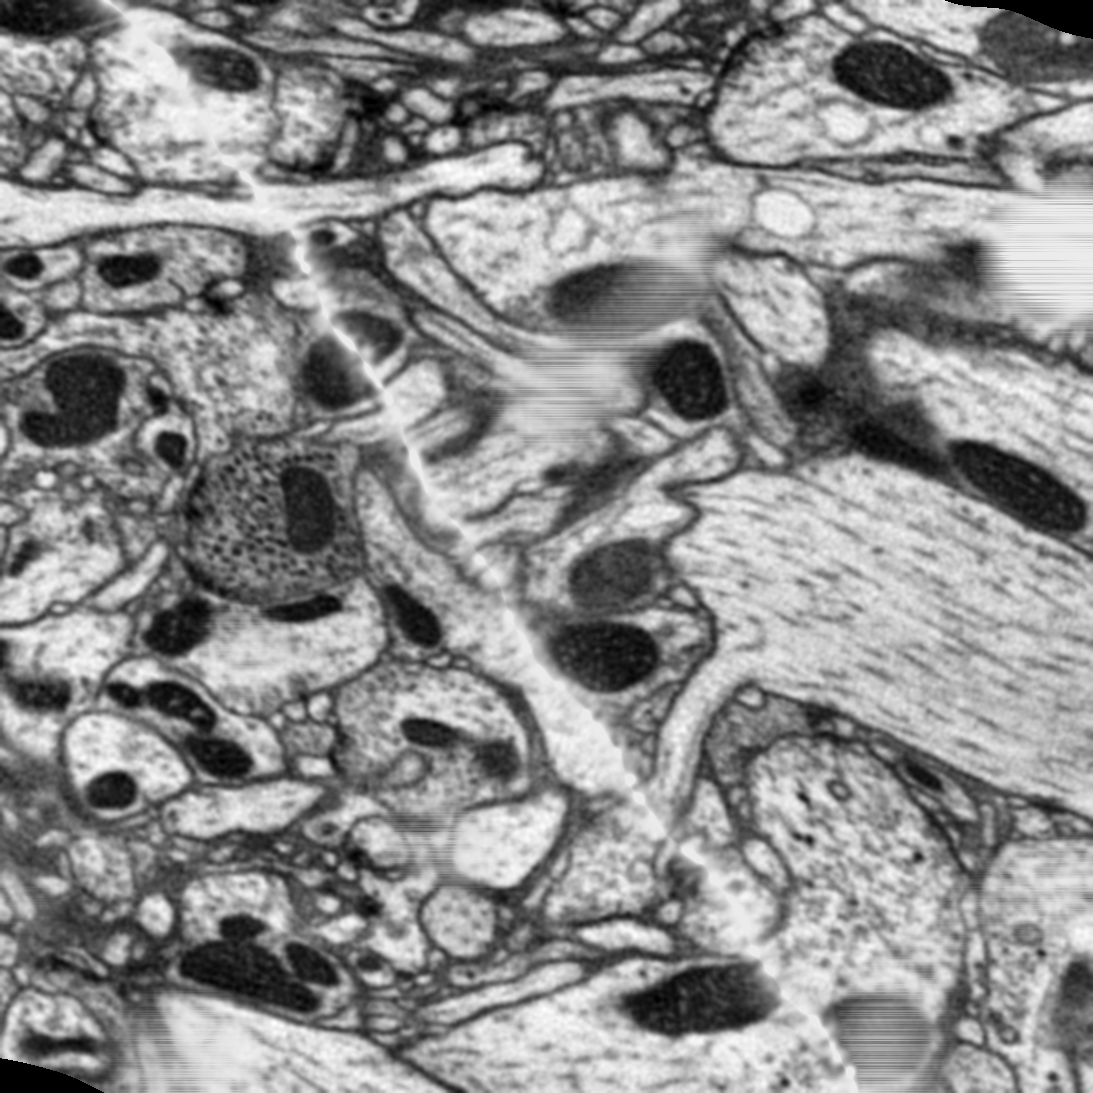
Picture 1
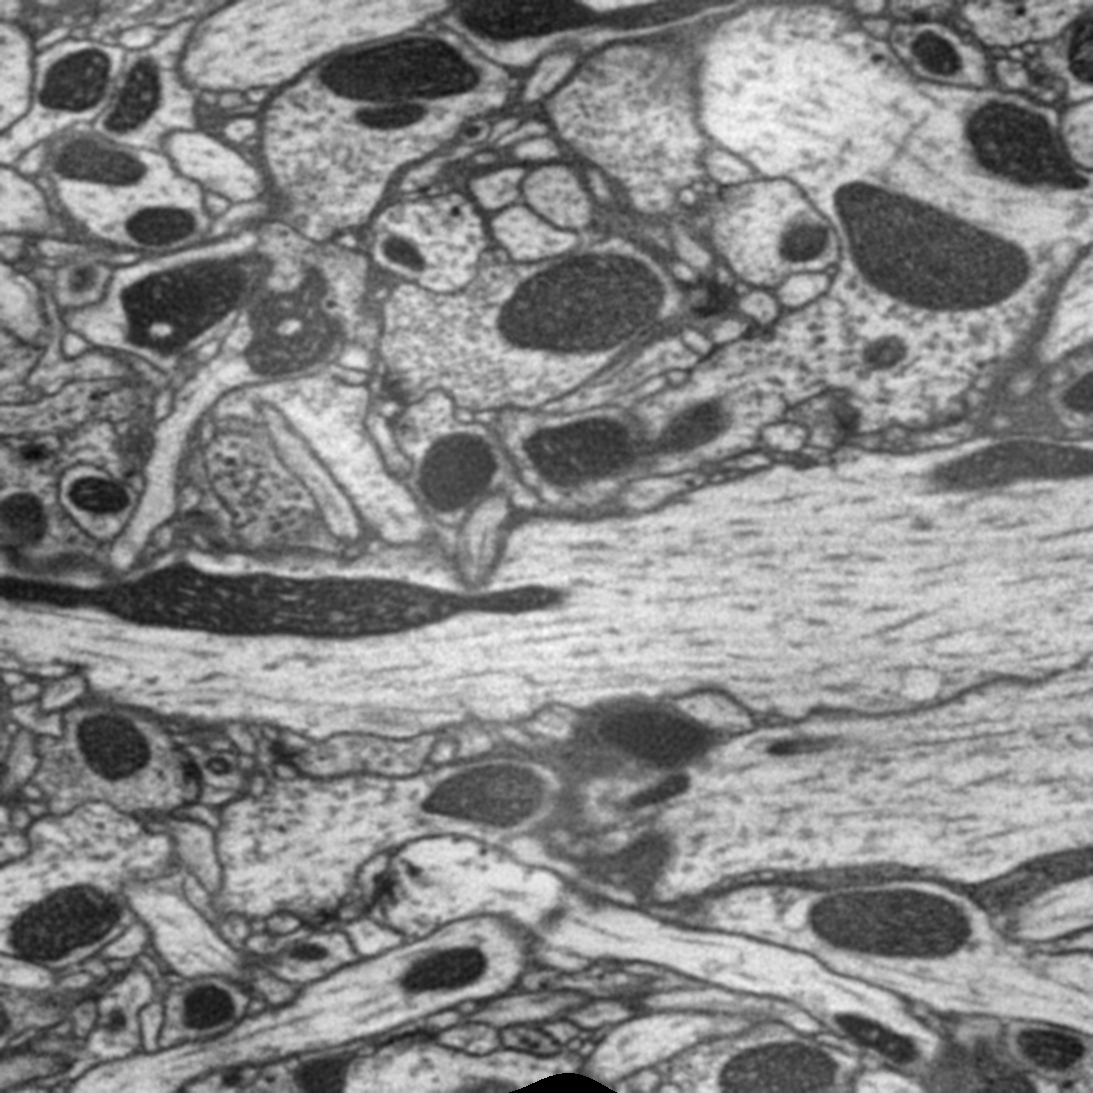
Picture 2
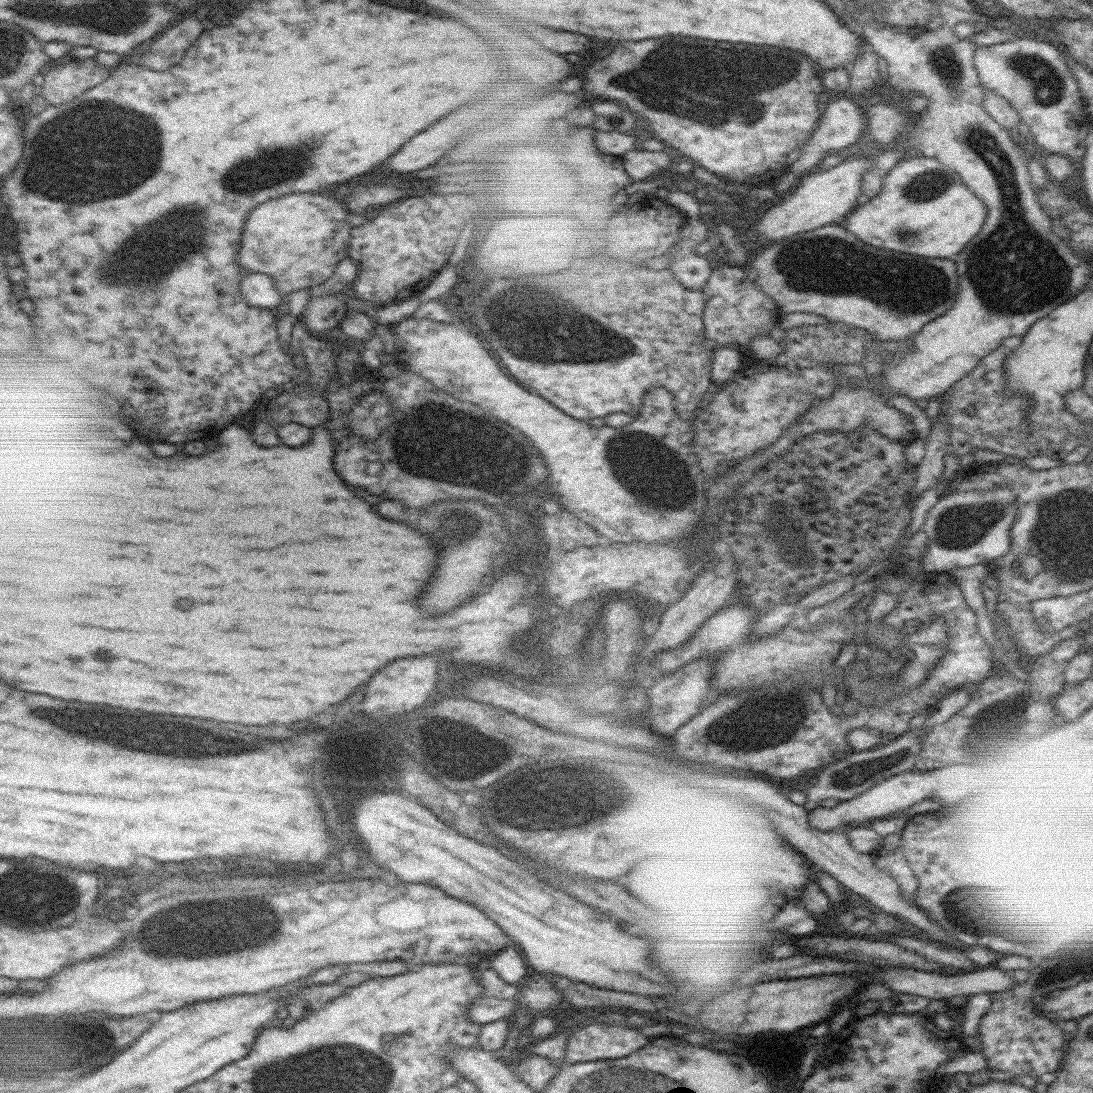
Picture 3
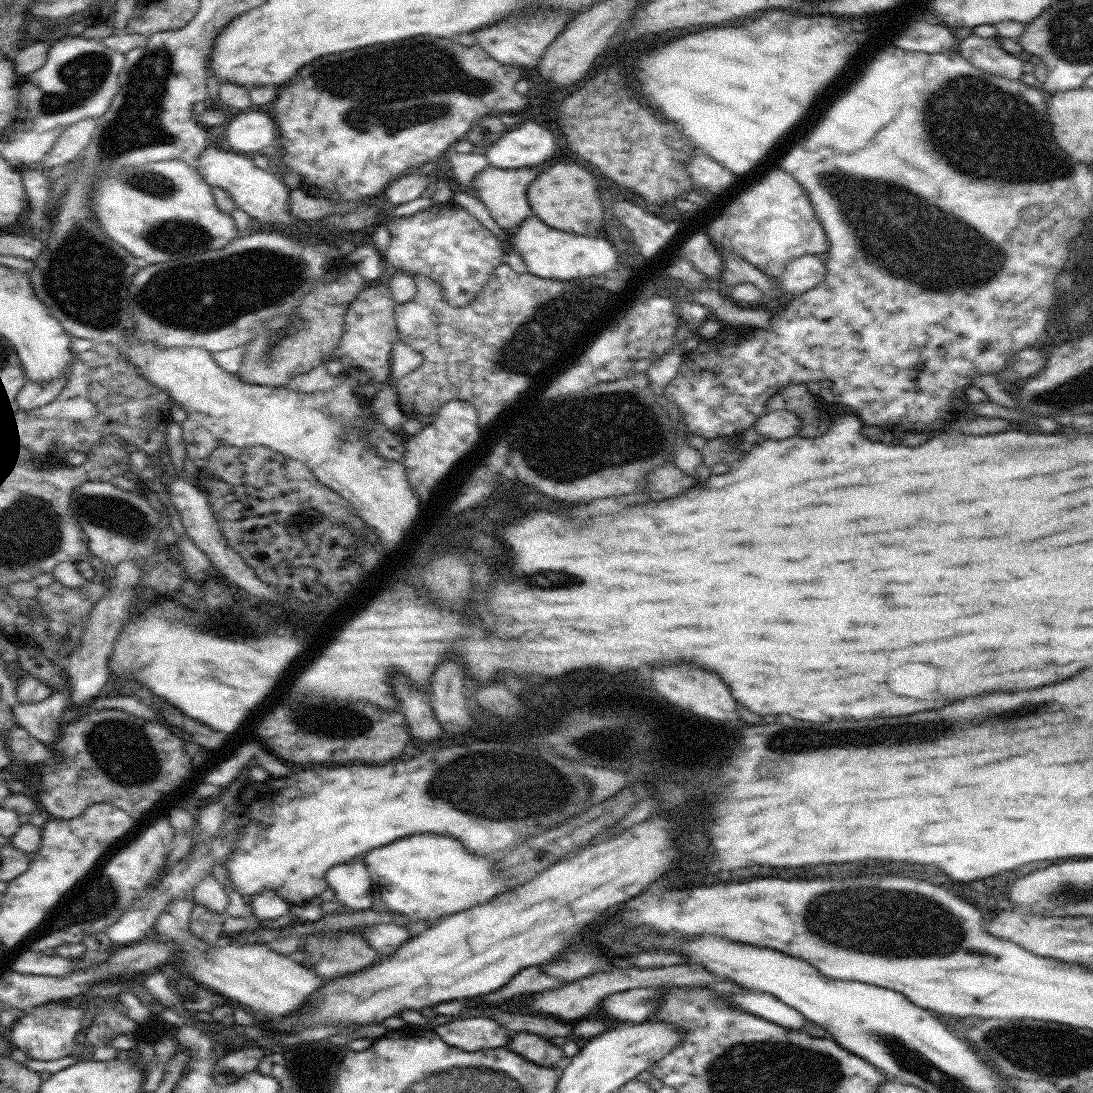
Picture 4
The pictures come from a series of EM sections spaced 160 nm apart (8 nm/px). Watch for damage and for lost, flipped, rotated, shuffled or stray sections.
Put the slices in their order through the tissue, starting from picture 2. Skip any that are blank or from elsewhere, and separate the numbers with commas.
2, 4, 3, 1

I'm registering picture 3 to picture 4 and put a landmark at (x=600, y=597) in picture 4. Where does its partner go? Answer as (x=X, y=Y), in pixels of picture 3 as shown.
(x=478, y=610)

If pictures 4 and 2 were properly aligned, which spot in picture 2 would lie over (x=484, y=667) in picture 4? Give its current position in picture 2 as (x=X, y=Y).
(x=500, y=682)

